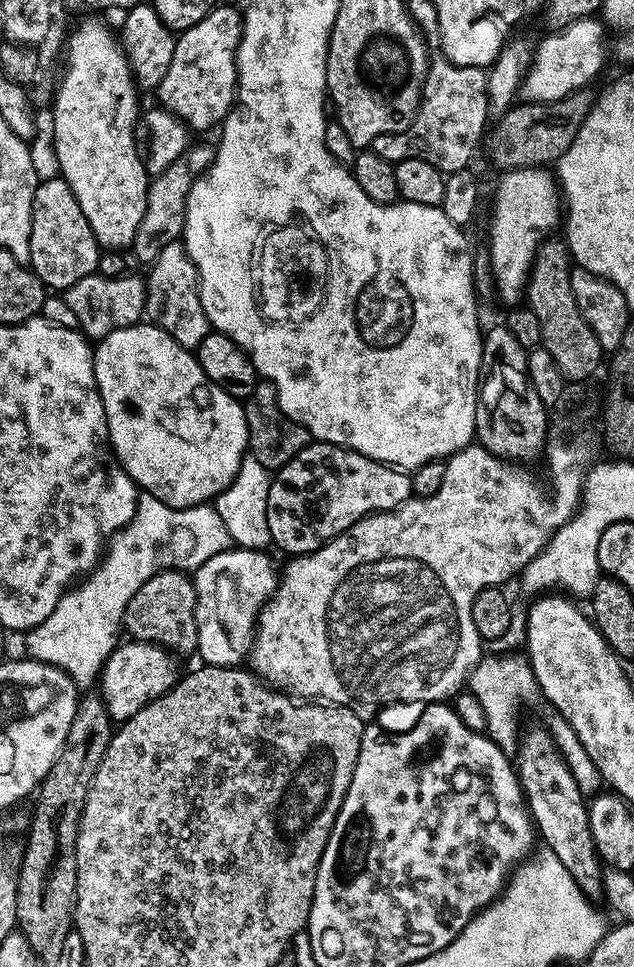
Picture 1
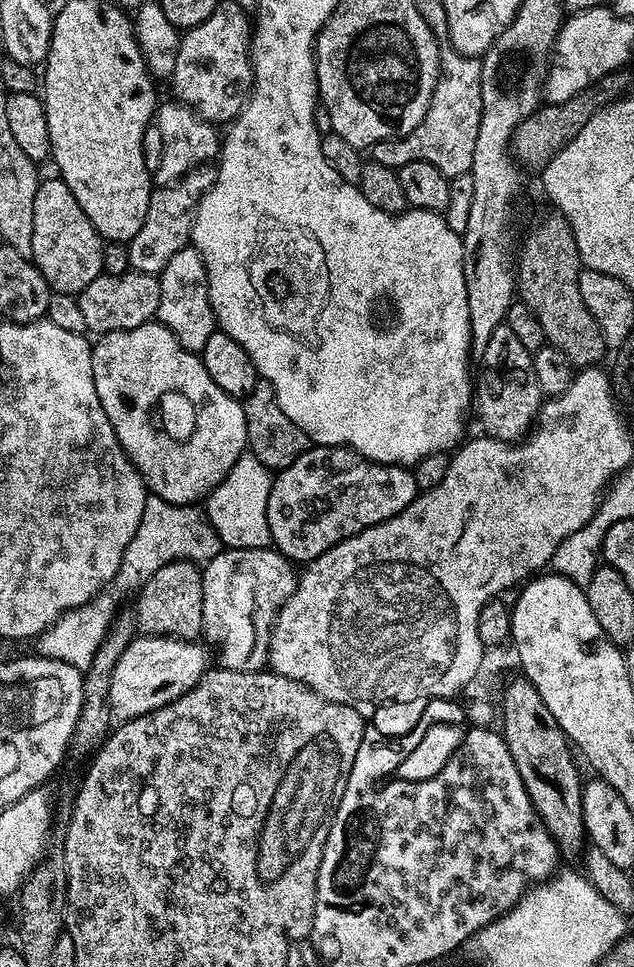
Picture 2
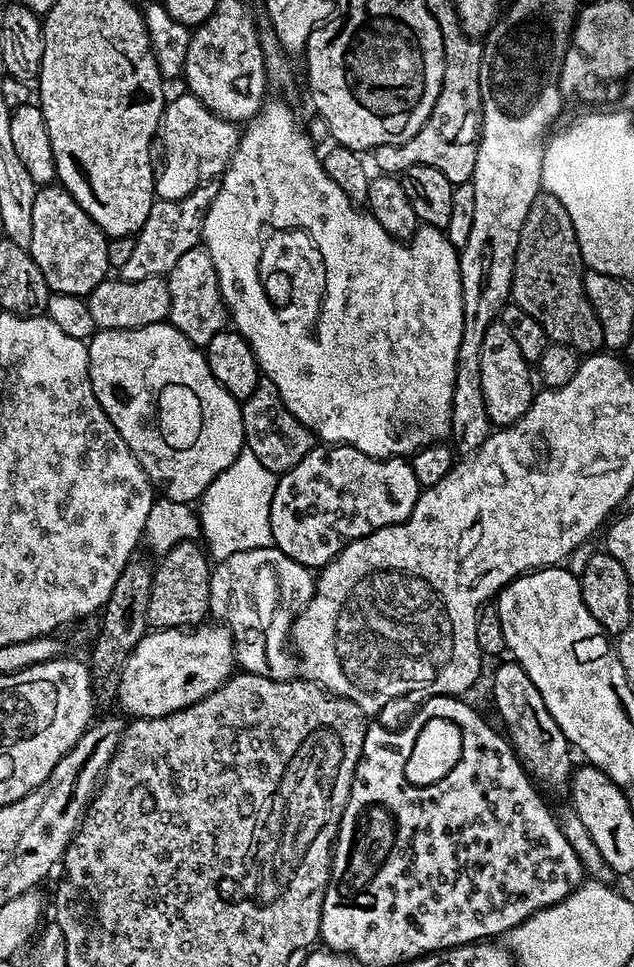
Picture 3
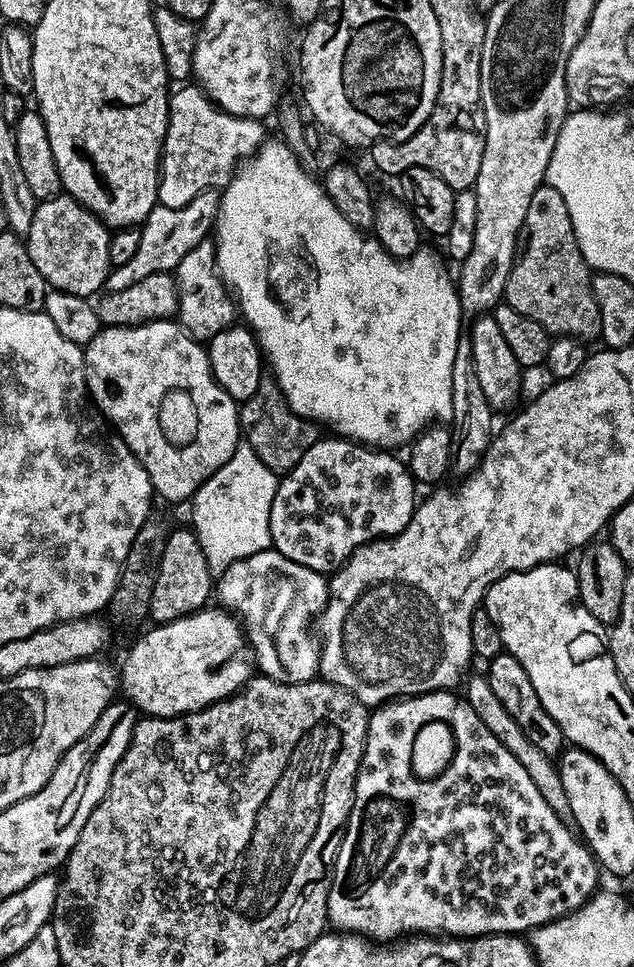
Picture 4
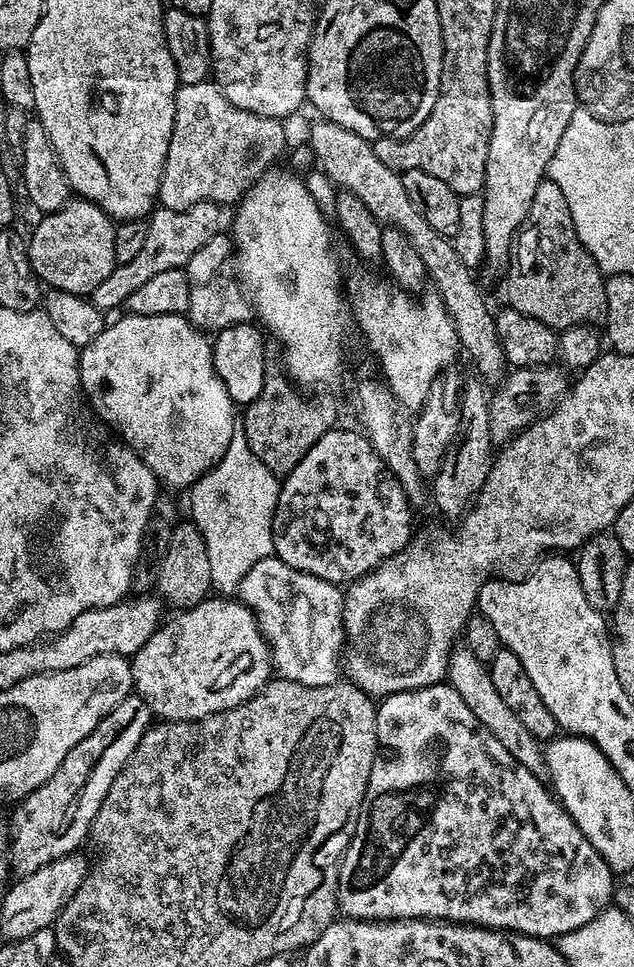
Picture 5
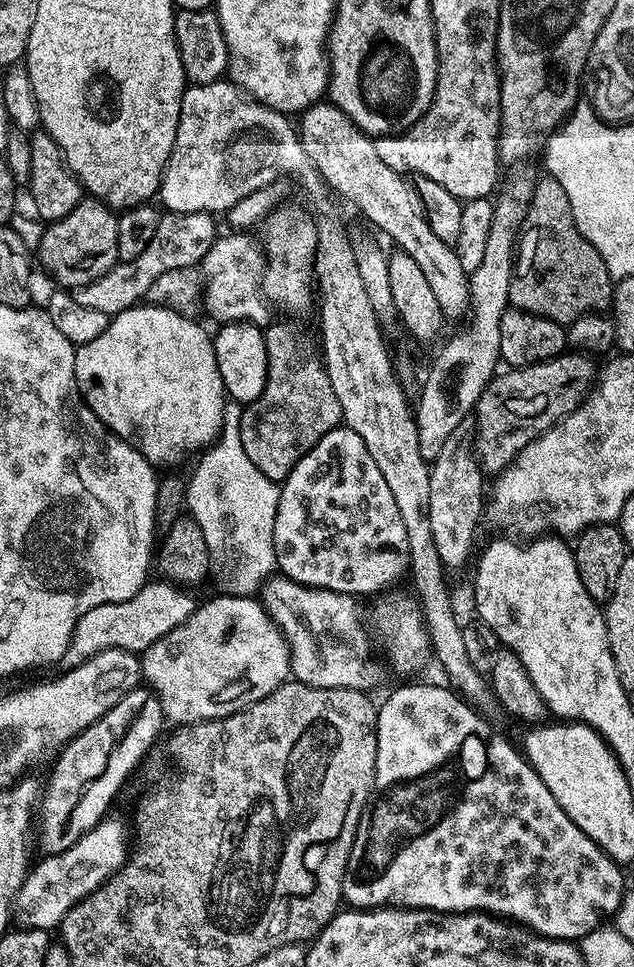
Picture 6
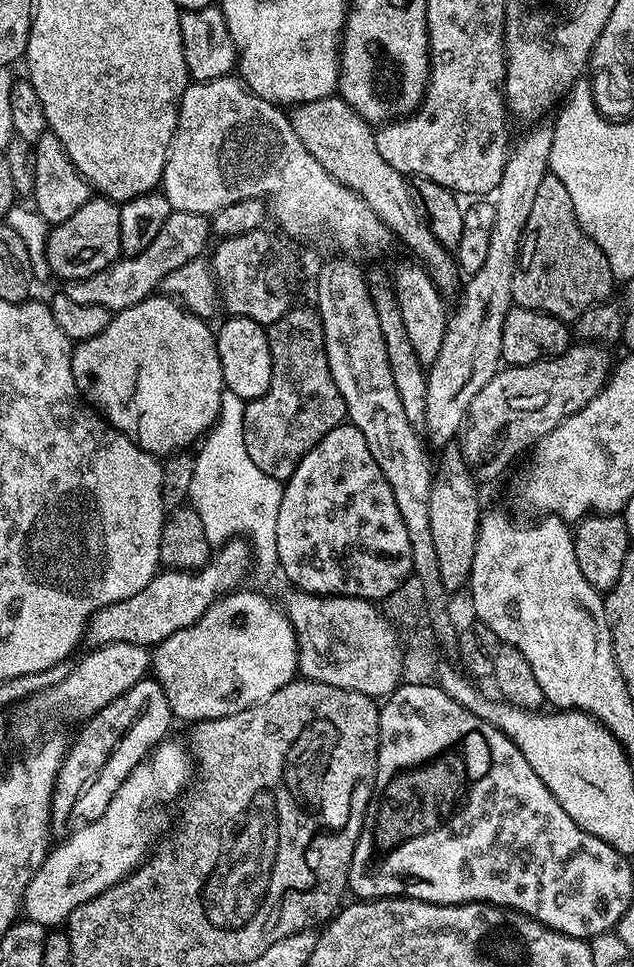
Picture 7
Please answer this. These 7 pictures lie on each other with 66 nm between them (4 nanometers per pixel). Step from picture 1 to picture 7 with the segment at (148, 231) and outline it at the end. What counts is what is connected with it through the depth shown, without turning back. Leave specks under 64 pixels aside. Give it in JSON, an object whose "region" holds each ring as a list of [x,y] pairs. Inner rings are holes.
{"region":[[[173,210],[170,218],[166,218],[162,230],[158,230],[158,238],[142,250],[137,256],[124,256],[112,267],[102,270],[85,280],[73,280],[67,285],[66,295],[74,302],[86,302],[86,306],[102,306],[115,314],[148,299],[159,289],[160,283],[178,266],[186,266],[186,262],[201,259],[205,255],[204,247],[210,239],[210,220],[208,216],[200,216],[196,212],[177,212]]]}

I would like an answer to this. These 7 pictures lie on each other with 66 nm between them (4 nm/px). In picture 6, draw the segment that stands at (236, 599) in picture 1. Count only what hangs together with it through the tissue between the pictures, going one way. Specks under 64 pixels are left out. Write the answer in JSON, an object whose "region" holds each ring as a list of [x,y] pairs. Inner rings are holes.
{"region":[[[283,574],[266,579],[258,596],[268,615],[280,627],[285,642],[288,643],[290,672],[299,683],[309,684],[315,688],[365,687],[364,683],[368,680],[368,668],[364,665],[368,660],[368,638],[360,622],[360,612],[356,609],[357,597],[331,592],[325,588],[310,588],[307,584],[289,580]]]}

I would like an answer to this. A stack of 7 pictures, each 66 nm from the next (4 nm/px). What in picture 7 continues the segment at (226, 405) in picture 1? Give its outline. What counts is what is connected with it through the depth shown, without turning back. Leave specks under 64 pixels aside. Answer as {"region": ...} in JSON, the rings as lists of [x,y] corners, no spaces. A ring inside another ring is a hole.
{"region":[[[153,294],[148,299],[130,306],[126,310],[113,315],[110,326],[102,330],[102,334],[94,334],[94,338],[79,341],[72,349],[72,369],[74,370],[74,382],[78,386],[80,395],[91,407],[95,408],[112,427],[117,428],[123,436],[129,436],[133,442],[144,452],[157,458],[167,458],[173,452],[182,452],[191,449],[207,433],[208,429],[216,423],[216,416],[220,412],[222,394],[225,392],[224,379],[222,378],[222,366],[218,362],[218,350],[216,349],[216,338],[209,321],[200,319],[199,316],[188,312],[177,304],[170,296]]]}

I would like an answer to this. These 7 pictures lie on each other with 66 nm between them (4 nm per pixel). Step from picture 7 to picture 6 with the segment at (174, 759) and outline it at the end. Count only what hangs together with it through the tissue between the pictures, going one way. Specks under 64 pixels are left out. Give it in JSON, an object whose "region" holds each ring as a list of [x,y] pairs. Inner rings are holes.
{"region":[[[105,818],[95,824],[74,846],[70,846],[61,852],[53,852],[45,855],[31,865],[30,871],[25,876],[22,886],[18,890],[14,901],[14,920],[17,925],[26,928],[42,928],[45,930],[55,929],[64,921],[64,915],[69,912],[79,900],[98,891],[115,872],[124,865],[126,859],[126,844],[124,848],[124,828],[113,818]]]}

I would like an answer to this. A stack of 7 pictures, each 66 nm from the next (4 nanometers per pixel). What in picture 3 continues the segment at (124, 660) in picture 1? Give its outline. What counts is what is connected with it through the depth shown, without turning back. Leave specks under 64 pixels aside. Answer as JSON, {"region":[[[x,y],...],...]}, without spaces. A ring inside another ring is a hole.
{"region":[[[205,622],[195,628],[162,628],[149,631],[134,646],[126,666],[116,699],[119,707],[129,712],[129,717],[153,720],[174,714],[206,694],[218,690],[233,675],[237,667],[236,651],[227,628],[216,622]]]}

